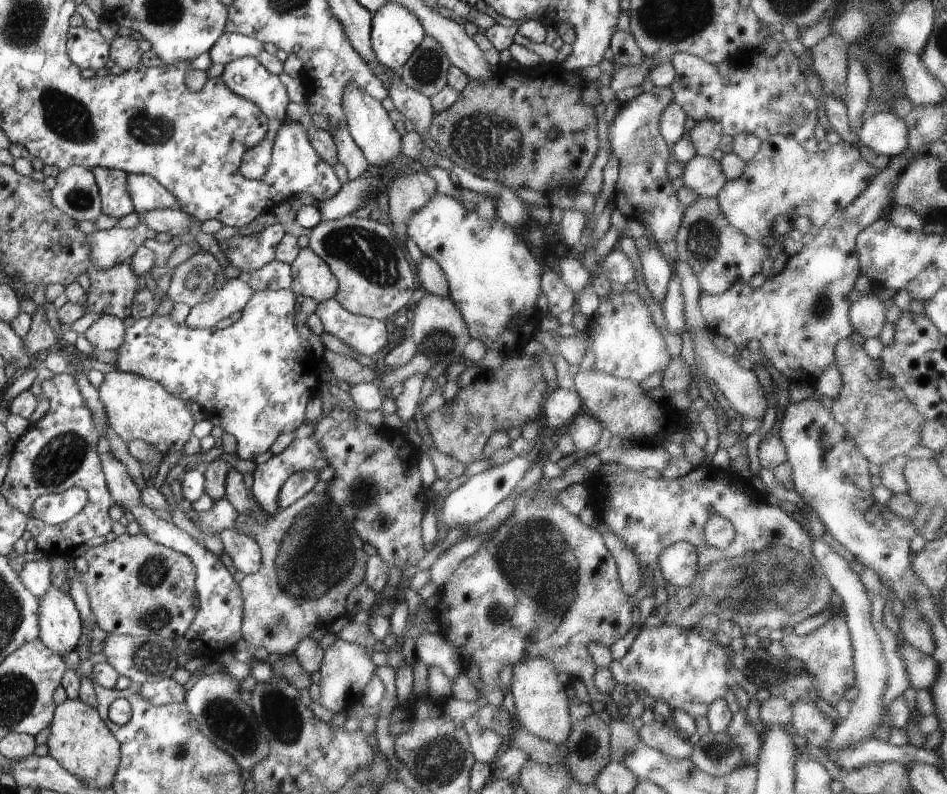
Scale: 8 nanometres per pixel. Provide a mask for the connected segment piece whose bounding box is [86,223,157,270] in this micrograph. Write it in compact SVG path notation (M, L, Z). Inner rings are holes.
M140 223L137 228L96 229L86 235L90 247L89 259L98 270L112 268L120 263L130 262L136 249L146 239L154 239L157 232Z

